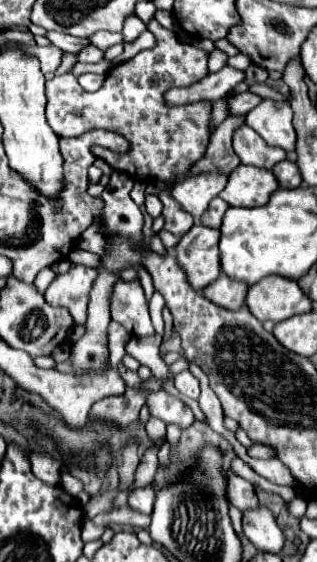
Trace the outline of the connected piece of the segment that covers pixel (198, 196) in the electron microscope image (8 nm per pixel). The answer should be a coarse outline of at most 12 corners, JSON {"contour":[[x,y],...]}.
{"contour":[[195,173],[173,197],[195,217],[227,185],[225,173]]}

